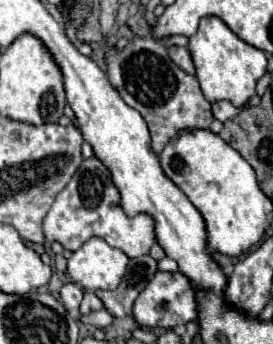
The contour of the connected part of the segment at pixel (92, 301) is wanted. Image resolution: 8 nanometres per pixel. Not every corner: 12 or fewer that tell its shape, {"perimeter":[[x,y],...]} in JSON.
{"perimeter":[[85,292],[79,306],[81,316],[101,310],[103,302],[93,292]]}

